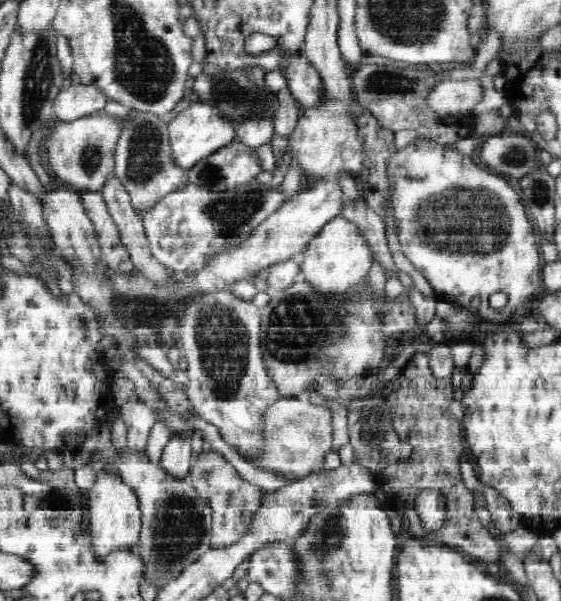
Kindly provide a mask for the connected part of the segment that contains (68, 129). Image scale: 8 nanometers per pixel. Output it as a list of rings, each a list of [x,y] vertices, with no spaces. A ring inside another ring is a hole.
[[[104,110],[74,121],[55,121],[46,157],[56,173],[56,180],[79,192],[104,188],[106,179],[115,173],[114,155],[122,127],[124,124],[118,116],[107,114]]]

